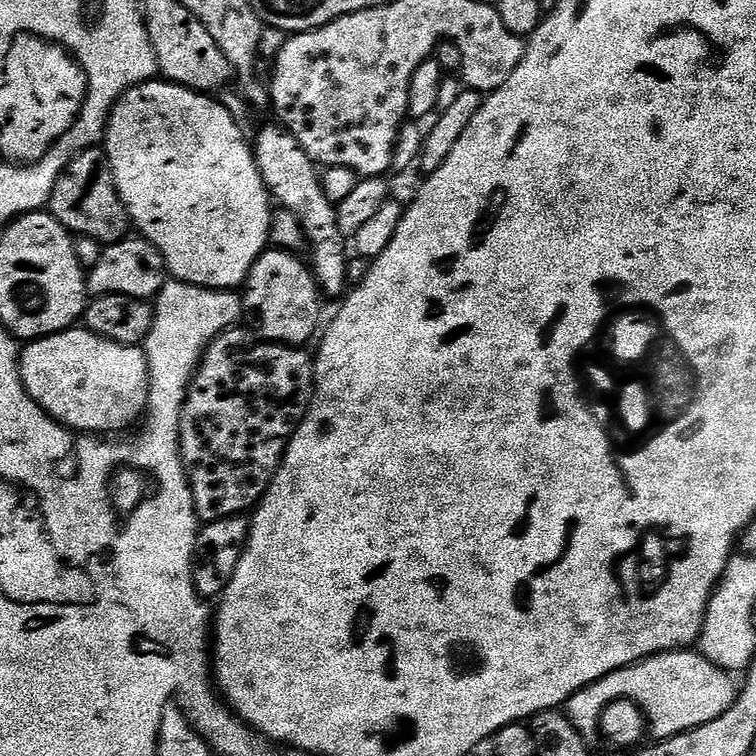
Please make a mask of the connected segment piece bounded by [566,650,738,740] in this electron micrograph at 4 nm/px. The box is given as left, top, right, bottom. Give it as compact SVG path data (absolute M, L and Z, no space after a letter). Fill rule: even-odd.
M677 650L674 652L659 652L657 656L649 656L647 660L640 660L637 664L631 664L625 668L614 670L602 678L598 678L590 686L578 690L569 698L566 711L570 722L578 726L578 730L584 737L592 738L597 735L602 718L602 710L610 706L610 702L617 700L633 700L639 708L644 710L646 728L653 732L656 740L669 740L672 736L682 734L689 728L697 728L707 721L718 718L720 713L730 710L734 706L738 695L738 684L733 677L723 672L714 662L710 662L702 654L692 650Z

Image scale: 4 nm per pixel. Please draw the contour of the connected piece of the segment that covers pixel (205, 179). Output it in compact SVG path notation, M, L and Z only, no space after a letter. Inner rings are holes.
M153 78L145 84L135 84L133 88L127 88L113 104L112 111L108 114L108 127L102 144L108 153L108 165L112 168L116 189L128 211L131 227L160 251L167 275L173 280L199 288L239 289L247 280L254 262L258 262L258 258L269 247L268 235L272 225L274 201L268 194L268 187L262 182L262 174L258 174L253 145L244 141L244 132L236 125L231 110L226 105L219 104L211 95L195 92L181 84L171 84L163 78Z

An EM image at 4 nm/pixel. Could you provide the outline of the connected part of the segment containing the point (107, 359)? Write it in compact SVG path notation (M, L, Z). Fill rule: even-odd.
M83 326L31 341L20 353L20 377L30 398L73 432L124 434L127 428L135 429L148 410L148 359L143 347L95 336Z

